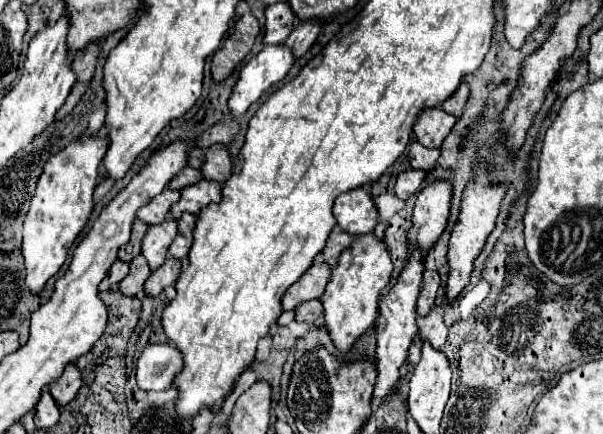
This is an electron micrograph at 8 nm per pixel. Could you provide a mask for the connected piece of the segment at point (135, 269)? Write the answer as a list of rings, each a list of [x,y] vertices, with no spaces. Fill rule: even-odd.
[[[139,254],[139,256],[135,256],[133,258],[133,262],[129,264],[129,274],[127,274],[127,278],[119,284],[119,290],[121,290],[121,294],[125,294],[125,296],[135,296],[135,294],[139,294],[141,290],[143,290],[143,284],[145,284],[145,280],[149,278],[149,274],[151,274],[151,270],[149,270],[149,266],[147,266],[147,260]]]

